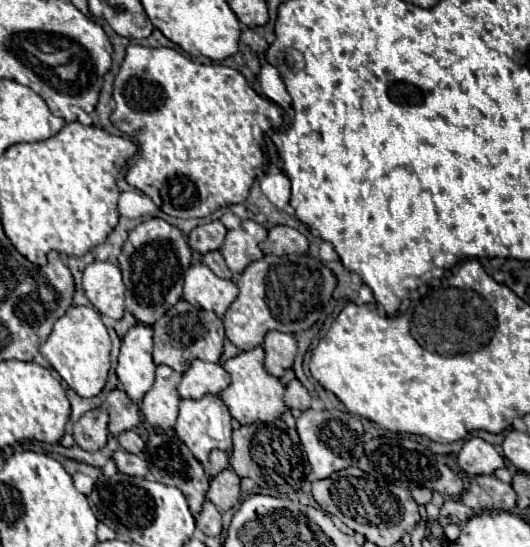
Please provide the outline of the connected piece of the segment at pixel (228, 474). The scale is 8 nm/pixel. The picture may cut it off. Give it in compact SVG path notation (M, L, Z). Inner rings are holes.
M225 468L215 478L211 478L211 488L207 492L207 498L221 512L225 512L225 510L229 510L229 508L239 504L239 496L241 496L239 484L241 484L241 478L231 468Z

